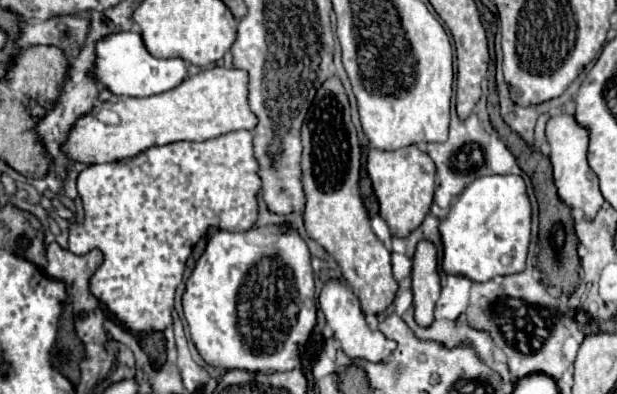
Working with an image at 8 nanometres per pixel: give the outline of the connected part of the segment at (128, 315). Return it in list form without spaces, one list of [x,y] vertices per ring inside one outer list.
[[[235,130],[231,134],[221,134],[217,138],[209,138],[205,142],[173,142],[173,144],[165,144],[165,146],[153,146],[147,148],[145,152],[133,156],[133,158],[123,158],[117,162],[109,162],[109,164],[93,164],[87,166],[79,178],[77,178],[77,192],[83,200],[83,210],[85,210],[85,218],[83,222],[75,222],[75,230],[73,224],[69,226],[69,250],[75,254],[85,254],[93,248],[99,248],[103,252],[103,264],[95,270],[95,274],[91,276],[89,288],[91,294],[103,302],[107,306],[107,310],[133,334],[147,334],[147,332],[163,332],[165,328],[169,328],[173,324],[173,298],[175,298],[175,290],[183,280],[183,272],[185,272],[185,262],[193,250],[193,246],[199,242],[201,236],[205,236],[209,226],[217,226],[229,232],[243,232],[249,230],[255,220],[257,220],[257,194],[261,188],[261,180],[257,176],[257,160],[253,156],[253,144],[251,144],[251,132],[249,130]]]

